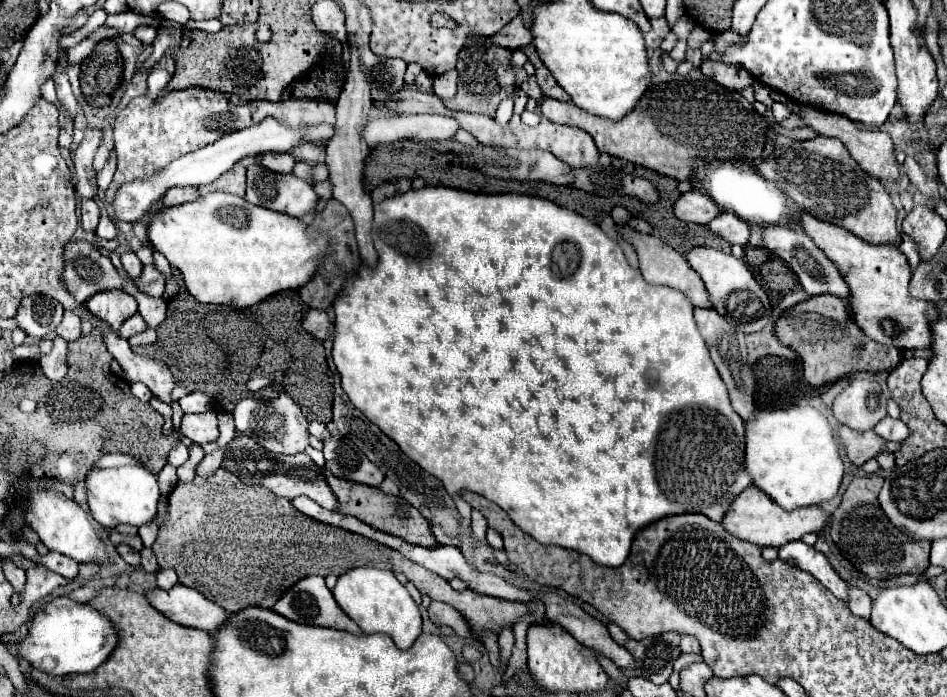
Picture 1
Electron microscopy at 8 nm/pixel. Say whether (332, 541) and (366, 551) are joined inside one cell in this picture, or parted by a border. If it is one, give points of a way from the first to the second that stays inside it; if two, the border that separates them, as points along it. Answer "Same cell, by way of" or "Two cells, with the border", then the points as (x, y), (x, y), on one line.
Same cell, by way of (349, 546)

